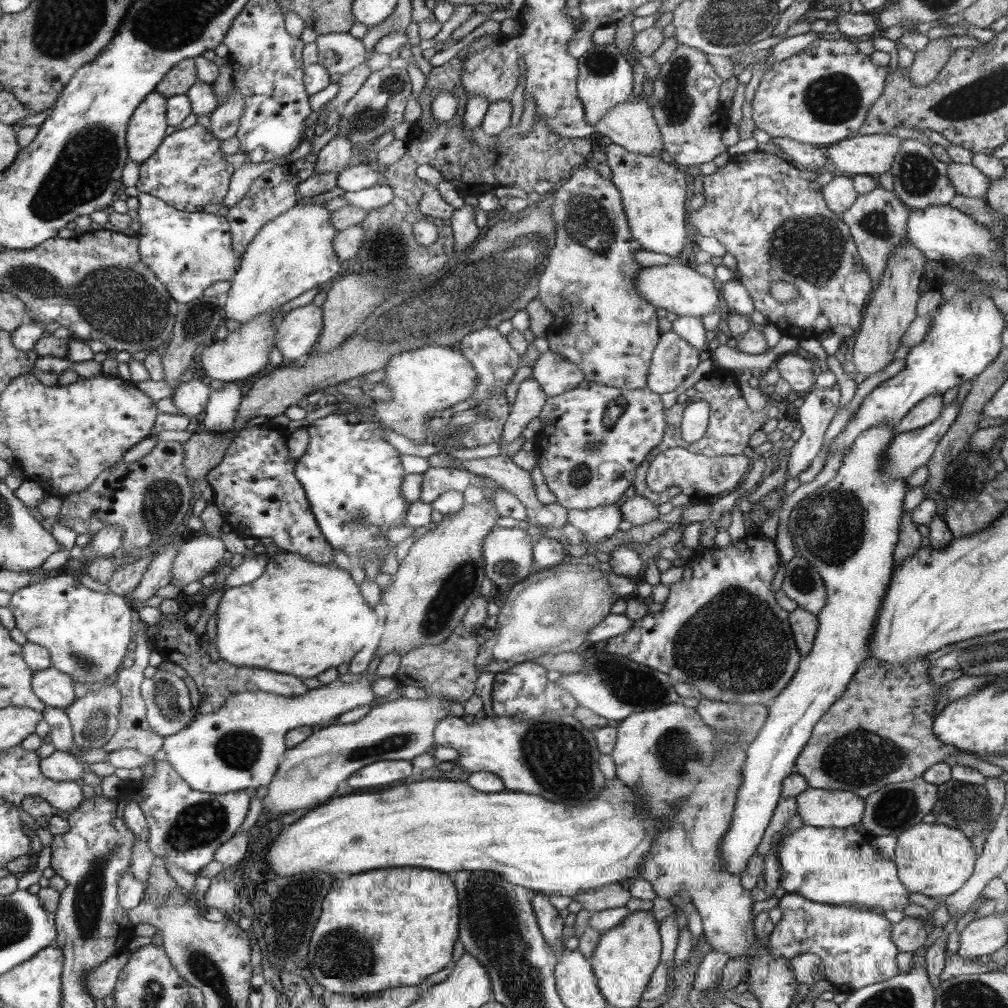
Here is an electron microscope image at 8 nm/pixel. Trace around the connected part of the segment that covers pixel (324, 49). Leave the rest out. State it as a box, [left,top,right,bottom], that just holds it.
[316,33,366,75]

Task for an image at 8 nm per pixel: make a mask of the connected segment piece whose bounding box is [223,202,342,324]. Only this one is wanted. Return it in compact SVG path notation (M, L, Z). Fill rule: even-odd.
M325 203L296 204L268 221L255 234L241 255L236 276L223 299L226 319L240 324L250 322L338 274L342 262L332 248L337 229L332 223L332 212L324 207Z

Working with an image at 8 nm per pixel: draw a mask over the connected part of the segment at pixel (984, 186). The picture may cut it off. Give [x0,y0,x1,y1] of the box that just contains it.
[947,164,991,198]

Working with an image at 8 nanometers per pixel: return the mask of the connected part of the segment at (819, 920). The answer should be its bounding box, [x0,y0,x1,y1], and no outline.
[767,893,899,994]

